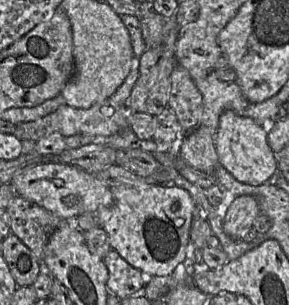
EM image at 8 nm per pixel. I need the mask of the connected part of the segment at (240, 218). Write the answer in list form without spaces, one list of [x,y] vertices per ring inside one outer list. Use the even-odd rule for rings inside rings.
[[[251,195],[236,197],[230,204],[223,222],[225,233],[235,240],[244,238],[259,215],[259,205]]]

